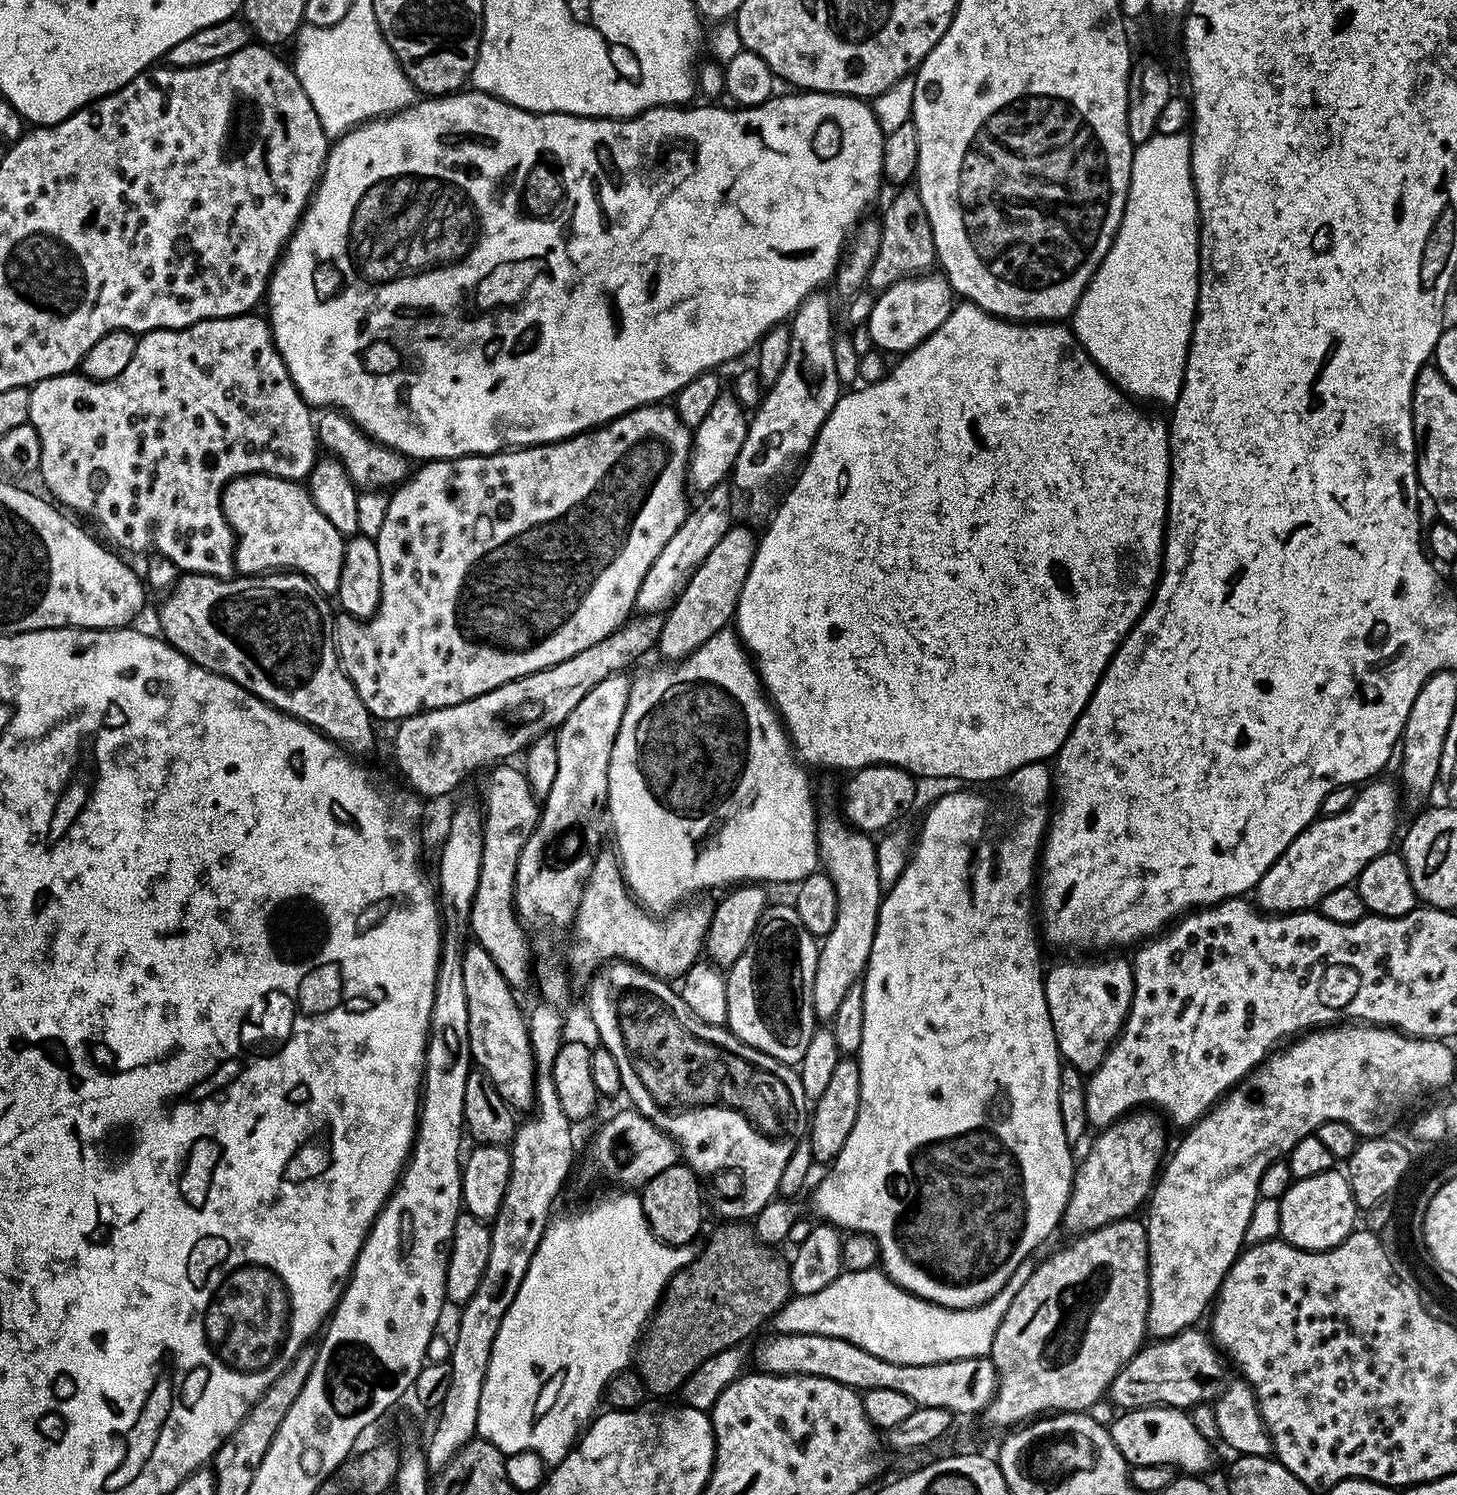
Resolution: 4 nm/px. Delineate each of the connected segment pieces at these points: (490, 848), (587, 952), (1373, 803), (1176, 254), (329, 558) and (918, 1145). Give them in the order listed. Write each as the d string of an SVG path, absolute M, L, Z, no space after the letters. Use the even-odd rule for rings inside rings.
M504 762L499 766L493 767L492 772L488 776L488 781L484 784L484 804L482 803L482 811L484 813L484 845L482 846L482 870L480 871L480 877L478 878L478 890L474 894L474 906L472 907L472 913L470 914L470 922L468 923L470 929L470 936L475 943L482 946L482 950L486 950L486 954L490 954L490 958L494 958L494 966L498 966L498 970L502 970L502 978L506 978L506 982L512 987L513 990L520 990L527 980L530 980L530 969L534 964L534 955L528 949L528 936L524 933L525 925L521 923L516 914L516 863L520 857L520 851L522 846L529 841L530 834L536 828L536 823L539 820L539 803L532 795L532 787L528 784L528 779L525 773L518 767L511 768L511 763Z
M615 851L596 852L592 862L592 872L584 884L584 892L580 896L580 905L576 908L576 918L570 925L572 945L568 948L568 960L572 963L572 972L576 976L588 978L601 966L613 960L625 960L627 964L636 964L651 976L661 978L683 977L684 973L701 959L704 937L708 935L708 927L712 921L713 905L692 904L684 902L672 909L663 918L657 918L645 910L634 899L628 890L628 883L620 866L620 858Z
M1375 780L1368 782L1373 784L1365 783L1357 791L1354 802L1342 814L1313 819L1290 846L1284 848L1281 856L1269 864L1254 884L1255 903L1265 913L1287 914L1315 909L1330 890L1352 884L1371 860L1393 847L1396 815L1400 812L1400 804L1402 808L1402 800L1395 783Z
M1183 131L1172 134L1157 132L1146 142L1135 145L1132 153L1132 173L1128 187L1128 201L1122 214L1122 222L1118 226L1118 234L1098 270L1090 278L1082 298L1076 304L1076 310L1070 317L1070 327L1080 347L1086 349L1088 356L1100 369L1108 375L1109 380L1129 397L1140 400L1153 400L1156 404L1171 406L1175 404L1182 390L1188 348L1192 344L1192 327L1196 321L1196 303L1198 302L1198 286L1200 285L1200 211L1196 201L1196 191L1192 181L1192 137Z
M267 474L238 476L224 488L220 505L236 535L236 572L239 575L258 576L287 570L305 576L319 592L336 593L342 578L346 536L334 530L334 522L318 510L303 483Z
M1047 763L1027 764L1018 770L1011 772L1008 777L999 785L1000 797L992 801L990 797L983 796L980 792L948 792L945 796L940 796L932 804L932 809L924 816L924 821L920 824L920 837L915 837L914 847L911 849L908 857L908 864L902 870L901 877L898 878L892 888L887 889L880 901L880 913L878 914L878 931L874 934L874 942L870 950L868 967L865 968L862 977L864 985L864 1001L862 1002L862 1046L858 1053L860 1061L860 1077L862 1086L860 1087L860 1105L858 1106L858 1118L854 1118L854 1130L850 1130L850 1135L846 1138L846 1146L838 1154L838 1158L833 1160L828 1172L820 1180L820 1185L816 1188L816 1193L812 1196L812 1204L816 1207L816 1212L821 1216L821 1221L835 1226L840 1230L847 1230L849 1233L864 1232L870 1239L876 1241L876 1249L880 1251L878 1261L879 1267L899 1286L906 1290L912 1296L922 1298L931 1304L937 1304L943 1308L976 1308L980 1304L985 1304L987 1300L992 1300L1006 1282L1010 1282L1010 1274L1018 1270L1020 1264L1029 1259L1028 1255L1051 1234L1055 1228L1061 1227L1064 1219L1064 1208L1068 1204L1068 1199L1072 1193L1072 1178L1074 1175L1074 1160L1072 1164L1073 1145L1066 1138L1066 1130L1062 1130L1062 1114L1058 1110L1058 1086L1060 1085L1060 1069L1062 1067L1062 1057L1060 1047L1056 1045L1056 1035L1054 1026L1050 1022L1050 1010L1046 1006L1046 990L1044 989L1045 969L1040 969L1040 948L1036 945L1036 936L1038 940L1038 916L1034 911L1034 889L1038 884L1038 857L1042 851L1044 842L1044 833L1050 823L1050 793L1052 787L1052 772Z

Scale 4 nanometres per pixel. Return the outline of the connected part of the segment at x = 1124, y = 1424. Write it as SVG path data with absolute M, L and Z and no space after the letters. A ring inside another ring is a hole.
M1134 1408L1110 1424L1112 1440L1129 1465L1171 1466L1184 1474L1204 1474L1212 1464L1208 1440L1196 1429L1187 1411L1178 1408Z

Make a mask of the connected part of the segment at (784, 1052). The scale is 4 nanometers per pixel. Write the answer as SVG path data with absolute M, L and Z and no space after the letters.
M769 903L764 909L762 918L758 922L758 926L754 930L754 938L750 938L750 946L746 946L746 950L742 950L742 958L738 958L738 962L734 962L732 967L727 969L726 983L726 1010L728 1018L726 1027L729 1032L733 1032L735 1036L746 1046L750 1046L754 1050L758 1050L762 1054L766 1054L770 1058L774 1058L783 1064L799 1065L802 1054L806 1054L806 1046L810 1046L810 1038L815 1034L818 1027L818 1021L814 1010L812 1009L812 991L814 990L814 970L818 966L818 940L810 934L810 930L806 930L806 926L802 926L802 918L798 918L798 910L791 904Z

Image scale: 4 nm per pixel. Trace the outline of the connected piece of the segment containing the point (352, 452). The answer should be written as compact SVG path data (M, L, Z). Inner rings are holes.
M324 410L318 416L318 440L329 457L340 461L352 483L364 490L380 490L384 484L399 486L409 479L409 457L402 456L392 448L372 439L360 429L344 412Z

